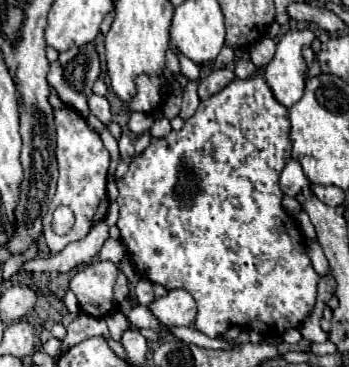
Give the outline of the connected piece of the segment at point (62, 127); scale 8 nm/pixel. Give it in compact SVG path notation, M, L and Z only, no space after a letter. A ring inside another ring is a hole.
M63 106L63 108L53 110L53 114L55 114L55 126L57 126L55 128L57 130L55 156L59 162L59 182L57 182L57 192L55 192L55 198L51 200L49 212L43 218L43 236L45 236L49 252L57 254L67 244L83 240L97 222L105 220L107 208L109 208L107 190L105 190L105 186L107 186L105 178L107 178L107 170L109 170L109 152L103 146L99 134L89 128L87 120L79 112L75 112L69 106ZM57 206L69 206L75 214L75 224L73 224L71 232L67 232L65 236L59 236L51 230L51 216Z

